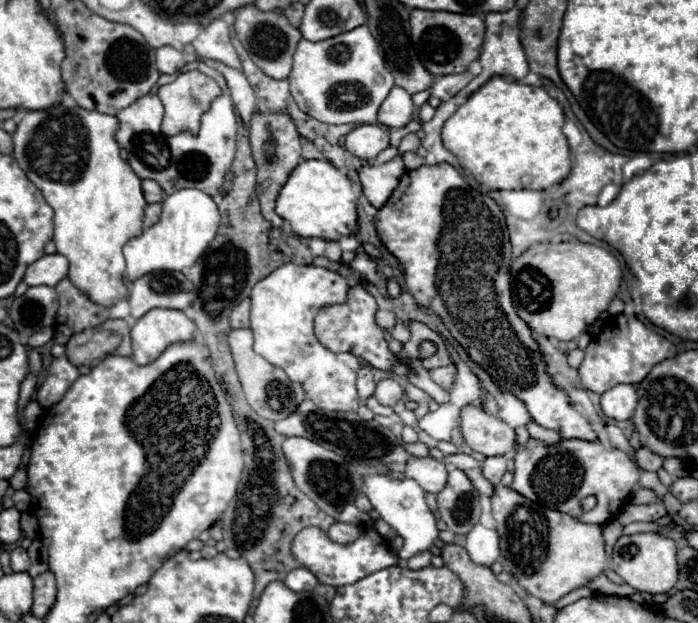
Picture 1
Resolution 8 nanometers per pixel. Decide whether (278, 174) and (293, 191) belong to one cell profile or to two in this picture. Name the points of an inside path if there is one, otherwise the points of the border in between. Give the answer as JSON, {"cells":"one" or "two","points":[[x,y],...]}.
{"cells":"two","points":[[286,226],[285,220],[280,218],[275,211],[277,197],[280,190],[286,185],[294,168],[305,160]]}

